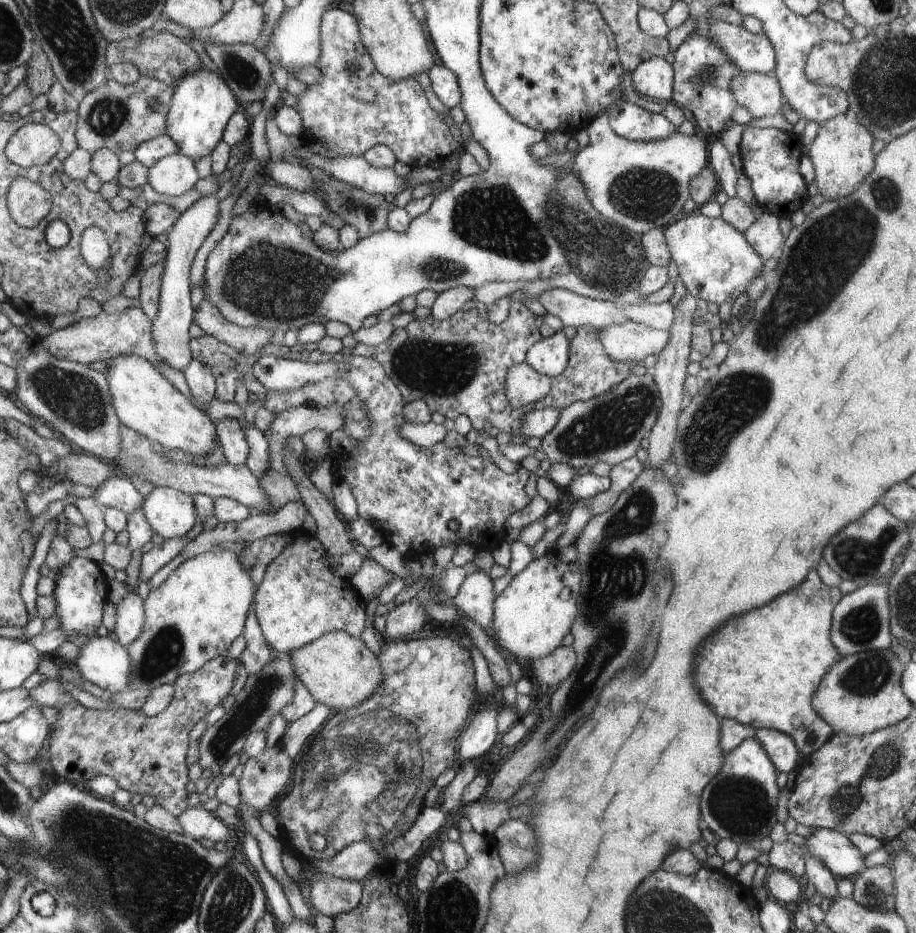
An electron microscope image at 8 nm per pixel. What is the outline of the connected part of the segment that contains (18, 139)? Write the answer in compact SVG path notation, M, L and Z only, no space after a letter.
M26 123L9 139L5 154L17 166L29 168L48 164L58 150L60 140L48 126Z

